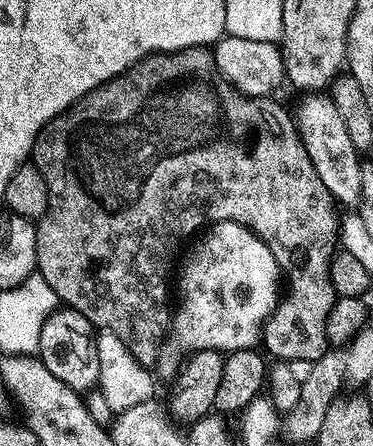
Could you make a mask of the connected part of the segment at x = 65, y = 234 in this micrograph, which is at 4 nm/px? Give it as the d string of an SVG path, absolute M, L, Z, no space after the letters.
M192 55L192 56L189 56L189 57L192 57L192 58L190 58L190 59L189 59L189 61L188 61L188 67L187 67L187 68L186 68L186 69L184 69L184 70L182 70L182 71L176 71L176 72L174 72L174 73L170 73L170 74L166 74L166 73L162 73L162 72L160 72L160 71L154 71L154 70L152 70L152 69L150 69L150 67L151 67L151 65L152 65L152 64L154 64L154 63L153 63L153 60L152 60L152 59L151 59L151 58L146 58L146 59L145 59L145 60L143 60L143 61L137 61L137 62L136 62L136 63L135 63L135 64L134 64L134 65L133 65L133 67L132 67L132 68L131 68L131 69L126 69L126 70L125 70L125 71L123 71L123 72L122 72L122 73L121 73L121 75L120 75L120 76L119 76L119 77L114 77L114 78L113 78L113 79L112 79L112 80L111 80L111 81L106 81L106 82L105 82L105 83L104 83L104 84L102 84L102 85L97 85L97 86L96 86L96 88L94 88L94 90L92 90L92 91L91 91L91 93L89 93L89 94L88 94L88 95L84 95L84 96L83 96L83 97L82 97L82 98L81 98L81 99L80 99L80 100L79 100L79 101L78 101L78 102L77 102L77 103L76 103L76 104L75 104L75 105L72 105L72 106L70 106L70 108L69 108L69 109L66 109L66 110L64 110L64 112L62 112L62 113L57 113L57 115L55 115L55 116L54 116L54 118L53 118L53 119L51 119L51 120L50 120L50 121L49 121L49 122L48 122L48 123L47 123L47 124L46 124L46 126L45 126L45 127L43 127L43 128L42 128L42 130L41 130L41 131L39 131L39 132L38 132L38 138L37 138L37 139L36 139L36 140L35 140L35 141L34 141L34 147L33 147L33 150L32 150L32 163L33 163L33 164L34 164L34 165L35 165L35 166L36 166L36 167L37 167L37 169L38 169L38 170L39 170L39 171L40 171L40 175L44 175L44 183L45 183L45 184L46 184L46 186L47 186L47 187L48 187L48 195L49 195L49 196L50 196L50 198L49 198L49 199L48 199L48 211L44 211L44 215L43 215L43 216L42 216L42 217L41 217L41 218L40 218L40 219L39 219L39 221L38 221L38 222L36 222L36 224L37 224L37 227L38 227L38 230L37 230L37 231L36 231L36 259L37 259L37 260L38 260L38 267L37 267L37 270L36 270L36 273L37 273L37 276L39 276L39 277L41 277L41 278L42 278L42 280L43 280L43 282L44 282L44 285L45 285L45 288L46 288L46 289L47 289L47 290L49 290L49 292L50 292L50 289L51 289L51 291L52 291L52 292L54 292L54 293L55 293L55 295L56 295L56 296L58 296L58 297L59 297L59 299L60 299L60 300L62 300L62 301L59 301L59 302L61 302L61 304L62 304L62 305L63 305L63 306L66 306L66 307L69 307L69 308L71 308L71 309L74 309L74 310L75 310L75 311L77 311L77 312L78 312L78 313L79 313L79 314L80 314L80 315L84 315L84 316L85 316L85 317L87 317L87 318L88 318L88 320L89 320L89 321L90 321L90 323L91 323L91 326L94 326L94 327L97 327L97 328L98 328L98 329L99 329L99 330L104 330L104 329L107 329L107 330L108 330L108 331L112 331L112 332L113 332L113 333L114 333L114 334L115 334L115 335L116 335L116 336L117 336L117 337L118 337L118 338L119 338L119 339L120 339L120 340L121 340L121 341L122 341L122 342L123 342L123 343L124 343L124 347L125 347L125 348L126 348L126 349L127 349L127 351L129 351L129 353L131 353L131 354L132 354L132 356L133 356L133 357L134 357L134 358L135 358L135 360L137 360L137 361L138 361L138 362L139 362L139 364L141 364L141 365L142 365L142 366L145 366L145 367L154 367L154 364L156 364L156 363L157 363L157 361L158 361L158 356L160 356L160 355L161 355L161 353L162 353L162 344L164 344L164 343L165 343L165 341L166 341L166 332L168 332L168 333L170 333L170 332L171 332L171 329L172 329L172 301L171 301L171 305L170 305L170 289L171 289L171 293L172 293L172 281L171 281L171 285L170 285L170 268L172 268L172 267L173 267L173 265L174 265L174 256L176 256L176 255L177 255L177 253L178 253L178 252L180 252L180 251L181 251L181 249L182 249L182 244L184 244L184 243L185 243L185 241L186 241L186 240L188 240L188 239L189 239L189 237L190 237L190 236L192 236L192 235L193 235L193 233L194 233L194 232L196 232L196 231L197 231L197 229L199 229L199 231L202 231L202 230L205 230L205 229L206 229L206 228L207 228L207 226L209 226L209 225L210 225L210 224L211 224L211 223L213 223L213 222L216 222L216 221L235 221L235 222L236 222L236 223L240 223L240 224L241 224L241 225L243 225L243 226L244 226L244 227L248 227L248 228L249 228L249 229L250 229L250 230L252 230L252 231L253 231L253 232L254 232L254 234L256 234L256 235L257 235L257 236L258 236L258 237L259 237L259 239L261 239L261 241L263 241L263 242L264 242L264 244L265 244L265 245L266 245L266 246L267 246L267 247L268 247L268 251L272 251L272 255L273 255L273 256L274 256L274 258L275 258L275 259L276 259L276 263L277 263L277 264L278 264L278 268L279 268L279 270L281 270L281 272L282 272L282 273L283 273L283 274L284 274L284 296L283 296L283 297L282 297L282 298L281 298L281 301L283 301L283 303L284 303L284 304L286 304L286 305L327 305L327 306L328 306L328 307L329 307L329 309L331 309L331 308L332 308L332 307L333 307L333 305L334 305L334 302L335 302L335 300L336 300L336 294L335 294L335 291L334 291L334 288L333 288L333 287L332 287L332 283L331 283L331 282L330 282L330 254L331 254L331 253L332 253L332 252L333 252L333 251L334 251L334 250L335 250L335 247L336 247L336 242L337 242L337 241L338 241L338 240L339 240L339 237L340 237L340 227L339 227L339 223L340 223L340 221L339 221L339 218L338 218L338 217L337 217L337 216L336 216L336 215L335 215L335 218L334 218L334 209L335 209L335 210L336 210L336 205L335 205L335 202L334 202L334 201L333 201L333 200L332 200L332 198L331 198L331 196L330 196L330 193L329 193L329 192L328 192L328 191L327 191L327 190L326 190L326 188L325 188L325 187L324 187L324 183L320 183L320 179L319 179L319 178L318 178L318 176L317 176L317 175L316 175L316 171L315 171L315 170L314 170L314 168L313 168L313 167L312 167L312 163L311 163L311 162L310 162L310 160L309 160L309 159L308 159L308 155L307 155L307 154L306 154L306 149L305 149L305 148L304 148L304 146L302 146L302 138L301 138L301 137L299 137L299 135L298 135L298 127L297 127L297 124L296 124L296 121L295 121L295 118L294 118L294 117L293 117L293 116L292 116L292 113L291 113L291 110L290 110L290 113L289 113L289 111L288 111L288 110L286 110L286 109L285 109L285 107L284 107L284 106L282 106L282 105L281 105L281 103L280 103L280 102L278 102L278 101L273 101L273 100L274 100L274 99L275 99L275 98L274 98L274 97L273 97L273 96L270 96L270 95L267 95L267 96L265 96L265 97L244 97L244 96L241 96L241 95L233 95L233 96L234 96L234 97L218 97L218 89L217 89L217 87L216 87L216 86L214 86L214 81L213 81L213 79L212 79L212 78L210 78L210 73L211 73L211 74L212 74L212 61L211 61L211 58L210 58L210 57L209 57L209 56L206 56L206 57L194 57L194 56L198 56L198 55Z

